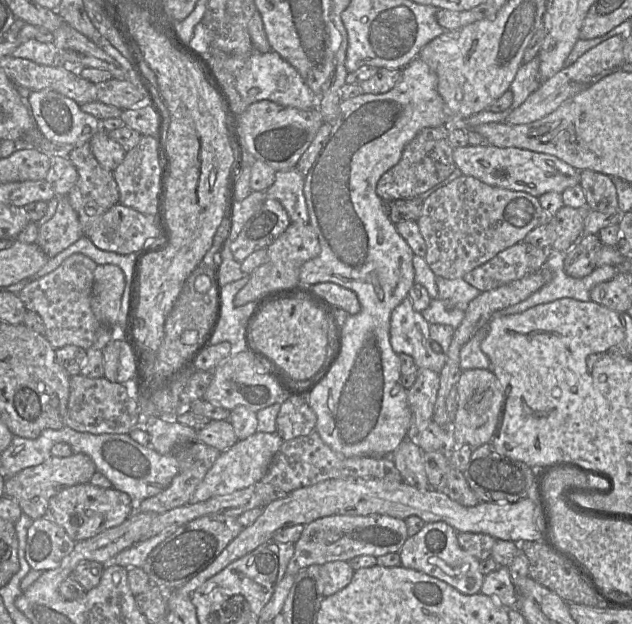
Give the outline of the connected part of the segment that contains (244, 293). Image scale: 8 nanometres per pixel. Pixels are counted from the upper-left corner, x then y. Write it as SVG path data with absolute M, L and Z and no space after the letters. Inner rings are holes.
M291 222L287 229L267 248L266 261L258 266L250 275L248 283L235 295L234 305L243 306L253 301L253 307L262 299L256 295L259 291L266 294L277 294L277 285L286 283L300 283L300 267L320 253L320 244L316 232L310 224ZM255 293L255 295L254 295Z

